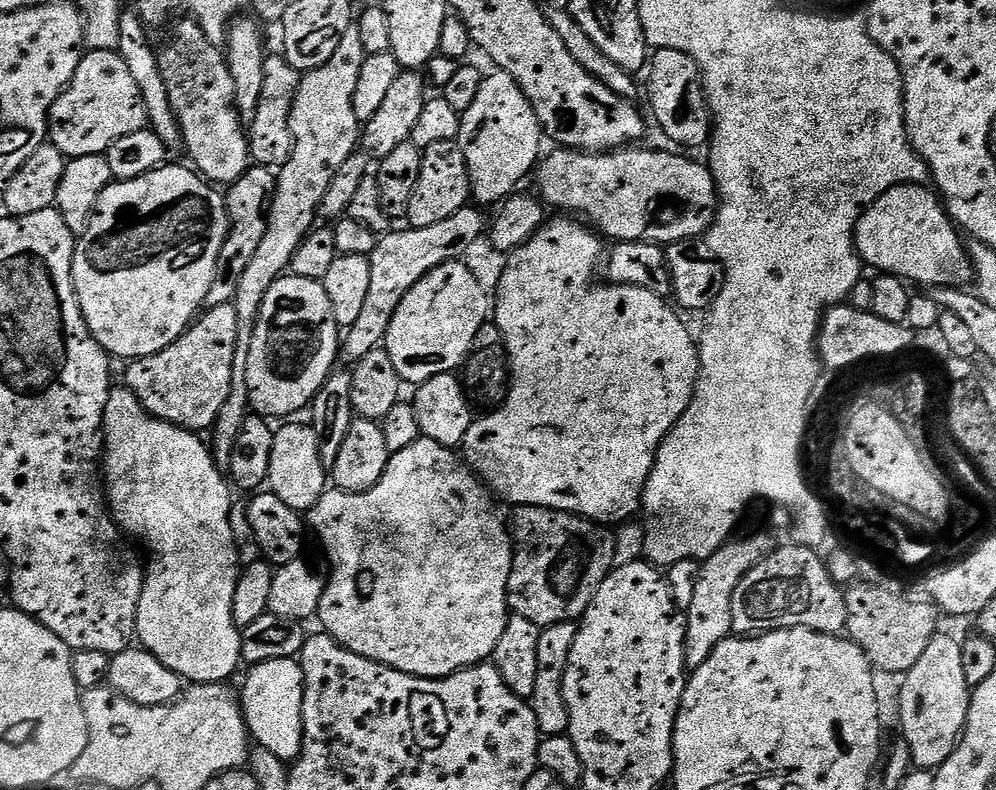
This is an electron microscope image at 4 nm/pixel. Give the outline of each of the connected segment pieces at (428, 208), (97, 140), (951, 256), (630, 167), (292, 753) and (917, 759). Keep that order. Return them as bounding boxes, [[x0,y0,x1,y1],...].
[[407,140,473,228],[48,51,149,158],[856,184,974,288],[538,146,718,246],[240,658,305,762],[900,634,970,770]]

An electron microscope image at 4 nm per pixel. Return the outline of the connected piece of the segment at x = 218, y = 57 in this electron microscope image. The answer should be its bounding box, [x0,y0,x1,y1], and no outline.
[157,18,250,186]

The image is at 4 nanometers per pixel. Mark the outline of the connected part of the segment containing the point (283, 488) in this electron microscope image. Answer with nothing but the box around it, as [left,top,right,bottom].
[266,422,330,513]

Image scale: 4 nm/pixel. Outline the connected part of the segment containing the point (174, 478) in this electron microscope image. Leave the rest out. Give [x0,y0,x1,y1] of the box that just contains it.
[102,386,244,684]

